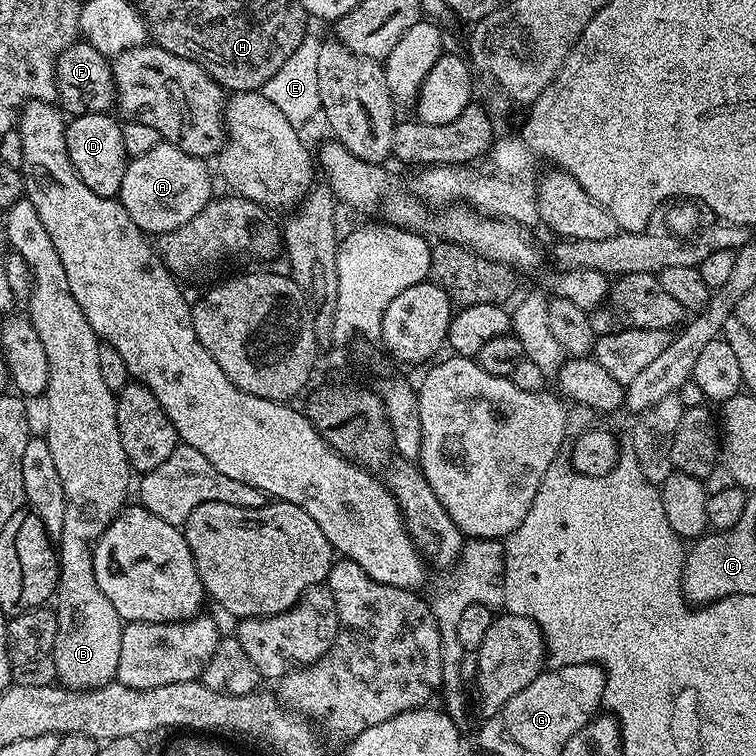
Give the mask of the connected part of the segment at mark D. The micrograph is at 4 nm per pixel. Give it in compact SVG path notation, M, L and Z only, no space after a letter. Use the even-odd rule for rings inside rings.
M99 112L73 116L66 124L66 150L78 178L99 196L119 197L122 174L126 174L129 157L126 146L122 146L121 121L115 115ZM116 119L116 120L115 120Z

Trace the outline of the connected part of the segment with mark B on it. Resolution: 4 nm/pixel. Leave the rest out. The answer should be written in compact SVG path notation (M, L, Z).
M21 198L3 213L4 236L8 244L28 263L32 271L32 293L28 296L26 318L38 330L48 359L48 433L46 439L58 478L62 478L62 494L66 494L66 519L58 537L60 573L54 593L54 611L58 634L54 634L51 656L57 681L63 687L79 692L113 683L118 674L118 658L122 655L125 621L114 610L110 598L102 594L98 578L94 578L92 546L96 539L124 511L128 500L128 483L134 473L122 450L116 417L117 393L106 386L98 367L101 339L86 322L82 306L70 294L66 270L46 226L38 219L38 210L28 199Z

